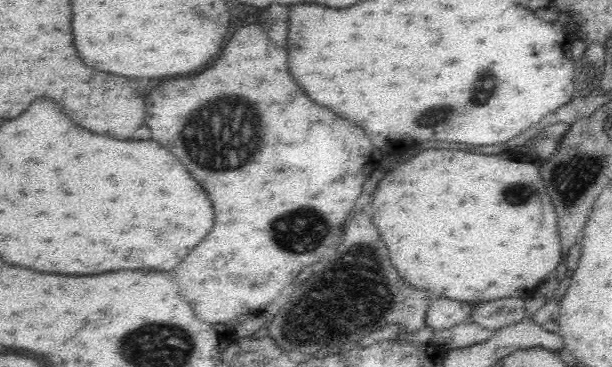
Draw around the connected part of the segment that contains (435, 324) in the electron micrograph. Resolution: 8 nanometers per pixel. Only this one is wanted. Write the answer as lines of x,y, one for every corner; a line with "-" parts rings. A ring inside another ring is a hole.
433,297
425,315
425,327
430,327
433,331
449,329
454,325
465,323
469,311
471,304

